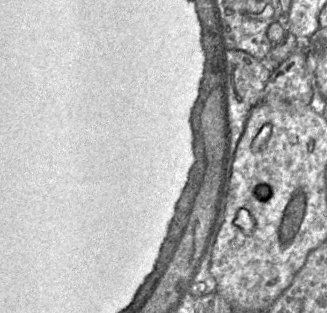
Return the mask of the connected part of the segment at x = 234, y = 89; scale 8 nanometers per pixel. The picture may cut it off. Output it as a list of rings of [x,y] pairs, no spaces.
[[[228,50],[227,51],[227,90],[228,90],[228,97],[229,97],[229,122],[230,122],[230,129],[231,129],[231,146],[230,146],[230,156],[229,156],[229,161],[228,161],[227,172],[229,171],[229,169],[231,167],[230,171],[232,173],[233,161],[235,158],[237,145],[238,145],[238,143],[239,143],[239,141],[245,131],[246,123],[247,123],[247,120],[249,118],[249,115],[250,115],[252,109],[261,103],[261,100],[264,95],[264,90],[265,90],[265,87],[267,85],[270,75],[271,75],[271,66],[267,62],[262,62],[262,61],[256,59],[255,57],[253,57],[252,55],[250,55],[249,53],[242,51],[242,50]]]

